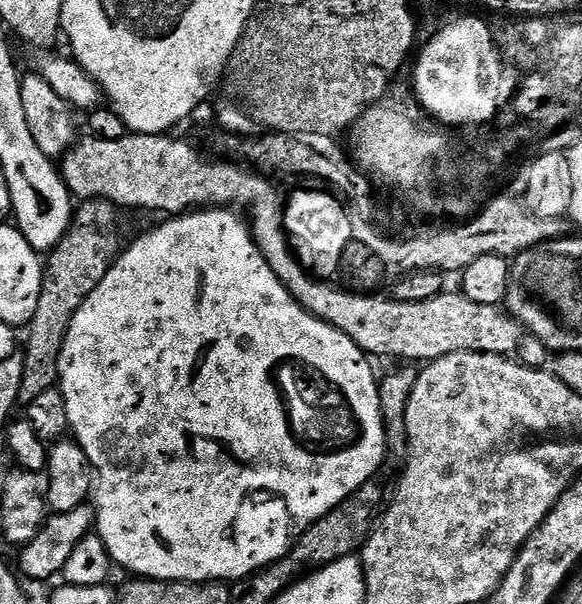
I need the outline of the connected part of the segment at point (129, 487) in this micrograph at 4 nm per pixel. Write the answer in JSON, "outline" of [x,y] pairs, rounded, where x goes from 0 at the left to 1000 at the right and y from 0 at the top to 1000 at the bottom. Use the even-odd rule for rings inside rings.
{"outline":[[[357,344],[352,348],[332,348],[326,354],[294,358],[275,368],[280,369],[268,381],[259,381],[254,387],[242,389],[225,409],[220,406],[206,419],[204,425],[184,445],[184,454],[174,464],[174,470],[167,470],[167,477],[160,477],[160,483],[146,497],[146,503],[139,503],[132,523],[125,523],[125,536],[119,536],[119,550],[112,556],[112,570],[105,576],[101,637],[98,642],[112,656],[112,669],[119,675],[120,717],[132,727],[137,742],[146,748],[146,755],[153,755],[153,768],[156,770],[156,783],[160,786],[163,877],[172,894],[180,901],[192,932],[199,939],[213,937],[215,942],[227,944],[227,952],[242,957],[263,957],[268,964],[388,964],[402,967],[412,957],[428,957],[435,947],[442,947],[448,940],[455,940],[462,934],[488,924],[500,911],[502,901],[540,864],[552,861],[552,854],[558,854],[572,841],[579,841],[579,834],[586,834],[586,828],[593,828],[601,818],[613,815],[613,808],[620,808],[629,798],[639,796],[646,790],[644,783],[649,781],[651,770],[658,765],[653,757],[658,757],[658,752],[655,745],[653,748],[644,745],[643,738],[658,742],[665,737],[665,712],[658,705],[655,662],[651,661],[653,627],[648,624],[648,619],[644,626],[644,613],[637,608],[639,594],[620,575],[607,570],[607,563],[600,563],[600,556],[593,556],[593,550],[586,550],[579,543],[572,543],[572,536],[538,523],[529,513],[517,510],[517,503],[510,503],[510,497],[503,497],[503,490],[490,477],[490,470],[483,470],[483,464],[476,464],[476,457],[469,457],[469,444],[462,444],[455,424],[448,424],[448,411],[442,411],[438,391],[431,386],[430,373],[402,346]],[[497,609],[507,616],[507,623],[510,623],[507,629],[510,629],[514,642],[521,642],[521,646],[514,646],[507,639],[507,672],[503,672],[503,666],[500,666],[500,659],[493,652],[490,632],[486,632],[486,619]],[[589,719],[613,719],[613,722],[620,722],[613,728],[620,728],[620,735],[627,738],[586,748],[593,758],[576,757],[576,752],[582,753],[582,745],[589,745],[589,738],[603,738],[603,732],[596,732],[596,725],[589,725]]]}

